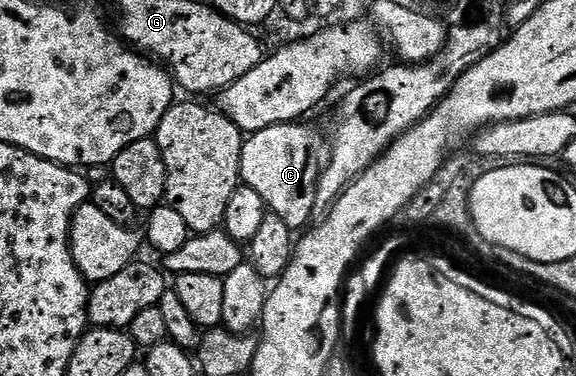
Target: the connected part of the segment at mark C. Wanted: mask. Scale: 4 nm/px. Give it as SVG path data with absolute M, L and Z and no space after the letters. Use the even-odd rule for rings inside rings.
M306 123L273 125L249 134L242 142L241 184L258 192L267 210L284 219L295 231L305 230L311 224L310 216L315 216L320 172L320 157L314 154L318 133L312 126L302 124Z

